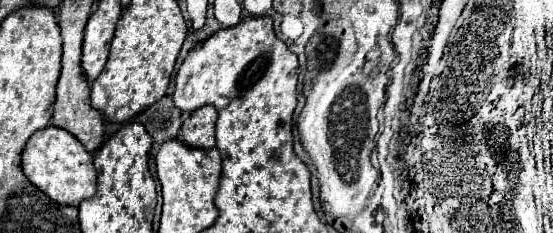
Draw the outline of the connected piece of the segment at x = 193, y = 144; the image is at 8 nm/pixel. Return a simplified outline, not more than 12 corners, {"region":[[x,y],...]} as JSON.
{"region":[[216,108],[192,112],[178,134],[190,148],[214,148]]}

